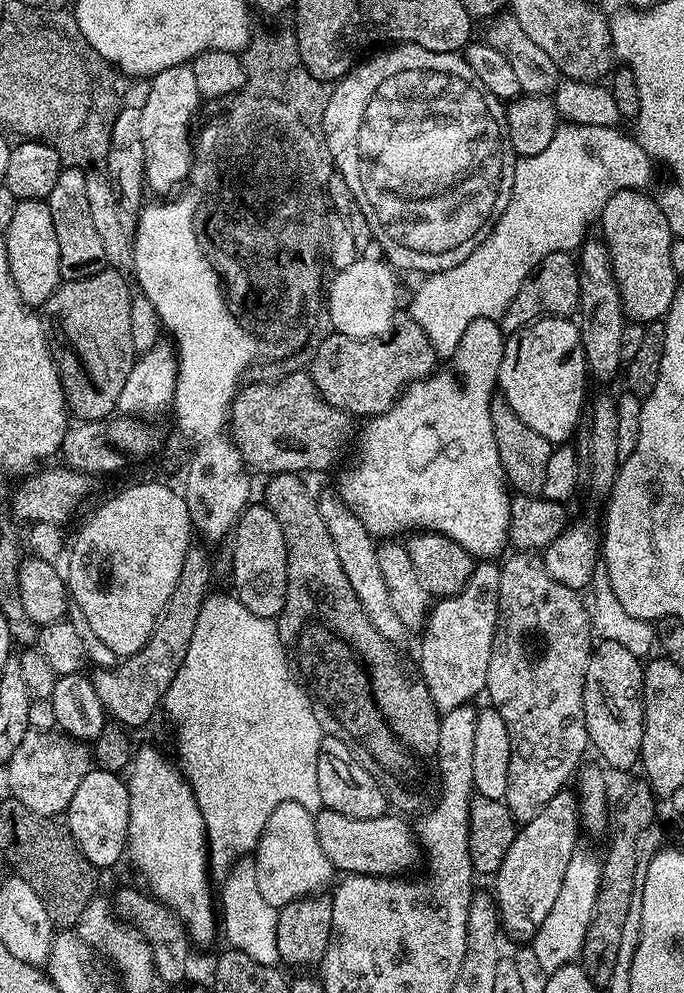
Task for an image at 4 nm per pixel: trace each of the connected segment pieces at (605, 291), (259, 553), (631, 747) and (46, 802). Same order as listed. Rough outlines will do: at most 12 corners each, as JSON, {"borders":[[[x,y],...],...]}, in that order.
{"borders":[[[603,239],[578,249],[578,323],[591,379],[619,377],[622,294]],[[263,503],[232,540],[236,599],[259,616],[286,602],[286,542]],[[613,640],[584,683],[589,745],[609,769],[637,767],[644,664]],[[30,730],[8,759],[15,800],[67,813],[93,767],[85,741]]]}

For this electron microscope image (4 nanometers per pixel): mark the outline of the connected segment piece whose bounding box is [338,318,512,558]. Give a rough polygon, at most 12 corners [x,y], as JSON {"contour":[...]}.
{"contour":[[506,333],[359,429],[338,495],[373,538],[509,543],[490,406]]}

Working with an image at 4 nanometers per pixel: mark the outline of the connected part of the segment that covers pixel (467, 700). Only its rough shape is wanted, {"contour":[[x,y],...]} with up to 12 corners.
{"contour":[[480,562],[422,629],[419,679],[446,713],[486,689],[500,570]]}

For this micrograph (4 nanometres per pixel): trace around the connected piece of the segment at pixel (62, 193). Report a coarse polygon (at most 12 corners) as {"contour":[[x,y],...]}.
{"contour":[[61,167],[47,201],[61,277],[105,267],[85,169]]}

